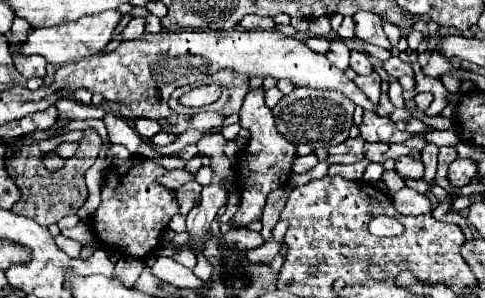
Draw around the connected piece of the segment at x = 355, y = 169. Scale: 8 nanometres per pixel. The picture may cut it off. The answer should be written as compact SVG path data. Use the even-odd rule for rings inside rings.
M364 158L364 160L356 162L356 164L346 164L346 166L344 164L332 164L328 168L328 174L330 176L336 176L338 174L338 176L342 176L346 180L360 180L368 164L370 164L368 158Z

